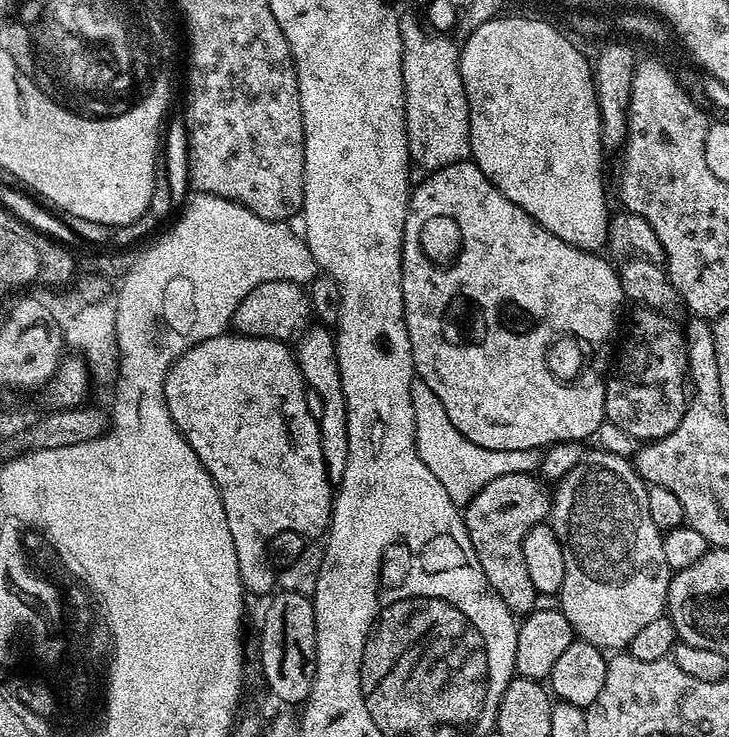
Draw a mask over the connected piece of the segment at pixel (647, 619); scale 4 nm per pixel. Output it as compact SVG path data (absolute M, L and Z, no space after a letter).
M603 450L595 451L589 451L563 478L555 481L554 491L552 492L550 523L554 534L558 534L558 542L562 546L562 558L566 562L566 578L562 578L562 586L558 593L558 607L570 622L573 633L579 639L585 640L588 644L593 644L601 650L624 650L627 649L628 643L634 638L634 634L638 634L638 630L643 630L648 623L654 622L654 618L665 615L668 603L668 587L672 581L674 570L666 562L662 551L664 538L660 528L650 518L650 508L647 506L649 485L645 484L642 477L636 472L633 461L629 457L610 454Z

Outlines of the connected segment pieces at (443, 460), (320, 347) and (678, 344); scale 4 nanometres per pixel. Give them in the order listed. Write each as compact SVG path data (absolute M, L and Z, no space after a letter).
M419 378L413 379L410 386L410 402L414 406L414 434L416 435L416 449L418 458L426 462L430 474L438 478L438 483L450 494L450 502L463 506L471 502L474 494L486 486L486 482L494 482L494 478L502 478L502 474L535 473L539 469L542 452L539 448L530 450L486 450L470 438L466 438L450 422L450 414L438 402L438 394L426 386Z
M309 327L295 341L294 355L300 364L300 373L304 375L307 387L317 391L319 397L322 398L322 402L325 403L325 412L318 418L322 458L329 480L339 482L342 474L346 474L346 458L350 454L350 442L348 441L348 407L346 406L346 398L342 394L342 378L338 370L338 354L336 353L336 337L327 327Z
M643 306L635 311L616 373L607 377L604 386L604 415L636 441L651 442L670 434L682 422L688 355L681 325L676 325L671 315Z

